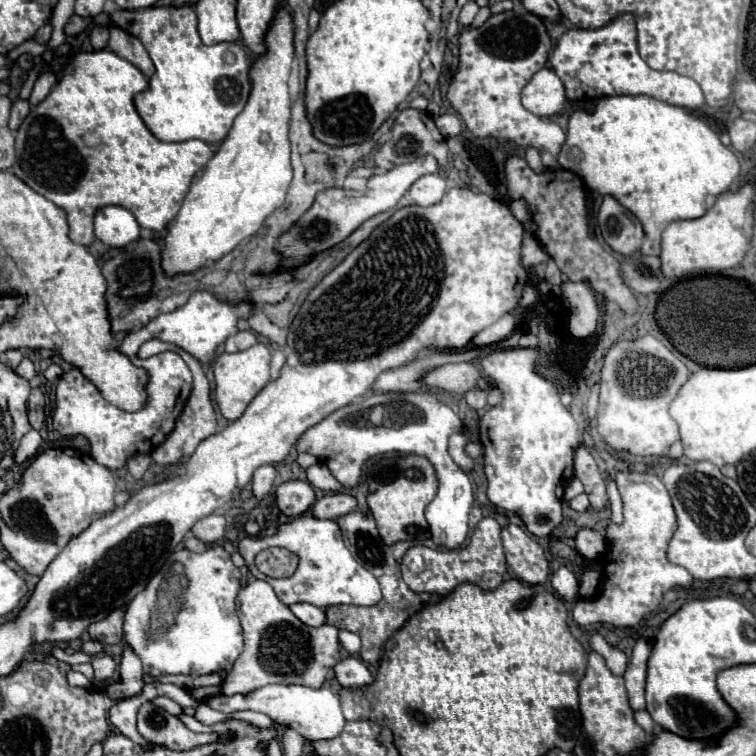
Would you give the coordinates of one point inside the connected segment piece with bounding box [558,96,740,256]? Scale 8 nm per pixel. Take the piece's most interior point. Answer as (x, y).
(664, 164)

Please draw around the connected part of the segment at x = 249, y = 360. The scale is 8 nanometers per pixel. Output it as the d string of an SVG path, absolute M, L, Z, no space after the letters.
M254 344L252 348L248 350L242 350L242 352L224 352L216 358L216 364L214 364L214 380L216 380L216 404L222 412L222 416L226 420L236 420L242 416L242 412L246 410L246 406L252 402L252 398L268 384L270 380L270 358L272 358L272 352L268 346L264 344Z

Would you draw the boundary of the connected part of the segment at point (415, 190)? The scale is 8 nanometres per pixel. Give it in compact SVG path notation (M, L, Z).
M426 174L418 178L408 190L410 198L418 206L432 206L440 202L444 192L446 192L446 180L442 174Z

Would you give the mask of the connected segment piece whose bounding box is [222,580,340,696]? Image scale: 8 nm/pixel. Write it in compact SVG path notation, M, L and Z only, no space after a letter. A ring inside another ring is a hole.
M252 580L236 597L236 611L244 628L244 650L222 682L222 694L248 694L266 684L302 684L320 688L330 668L340 662L338 630L330 624L310 628L278 600L266 580Z

